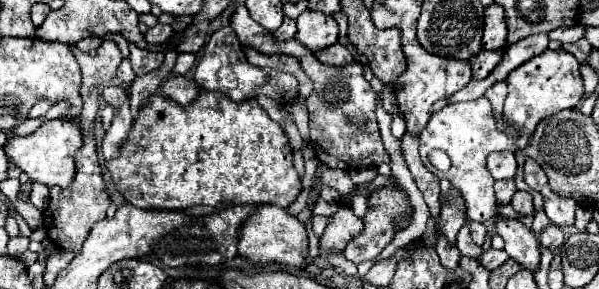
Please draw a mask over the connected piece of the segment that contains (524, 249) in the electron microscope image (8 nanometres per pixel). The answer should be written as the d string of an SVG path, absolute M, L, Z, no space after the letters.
M500 214L494 218L494 228L496 234L502 236L502 240L506 242L504 250L508 252L508 256L520 262L526 270L534 272L540 262L540 252L538 252L538 240L534 238L532 230L524 226L522 220L504 218Z

